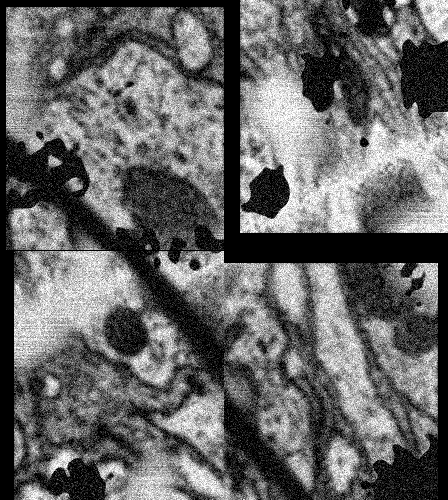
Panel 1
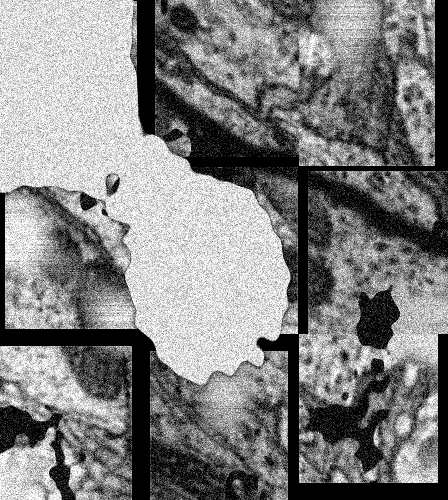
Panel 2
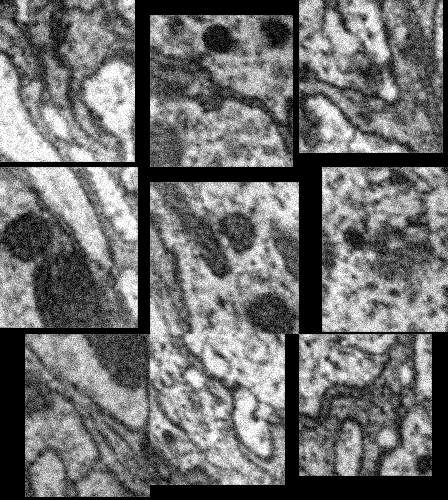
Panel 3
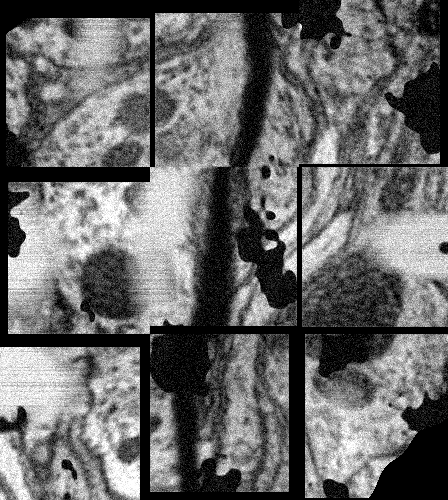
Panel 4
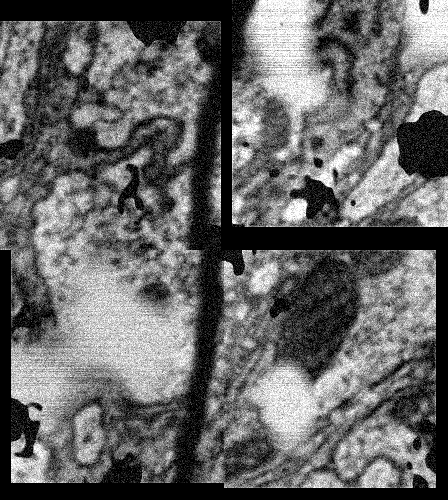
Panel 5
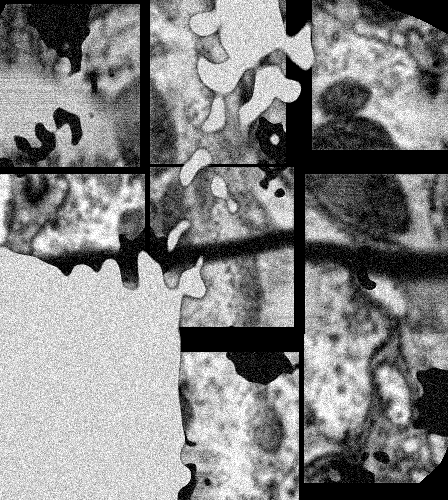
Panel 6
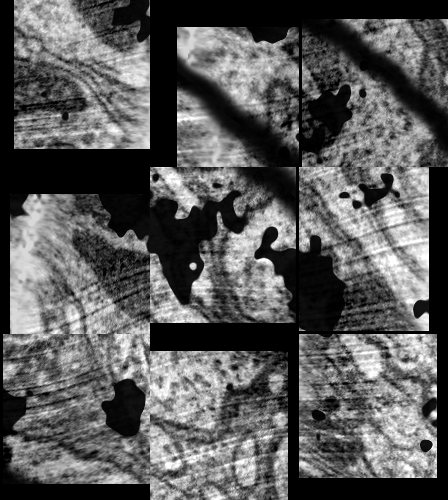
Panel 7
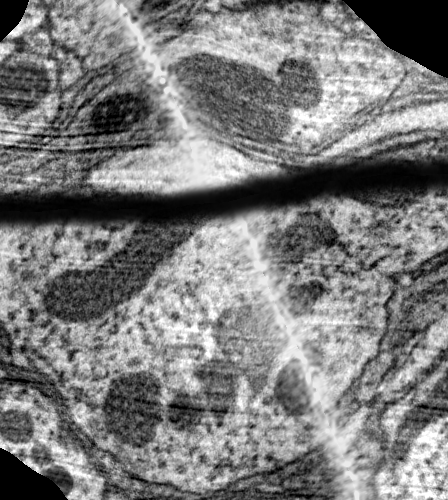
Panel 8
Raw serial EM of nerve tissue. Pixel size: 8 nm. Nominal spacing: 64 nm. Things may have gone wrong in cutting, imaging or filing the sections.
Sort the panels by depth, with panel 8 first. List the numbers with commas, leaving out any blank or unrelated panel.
8, 6, 4, 1, 7, 2, 3, 5

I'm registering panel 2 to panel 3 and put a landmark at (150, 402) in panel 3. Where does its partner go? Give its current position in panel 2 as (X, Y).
(188, 421)

